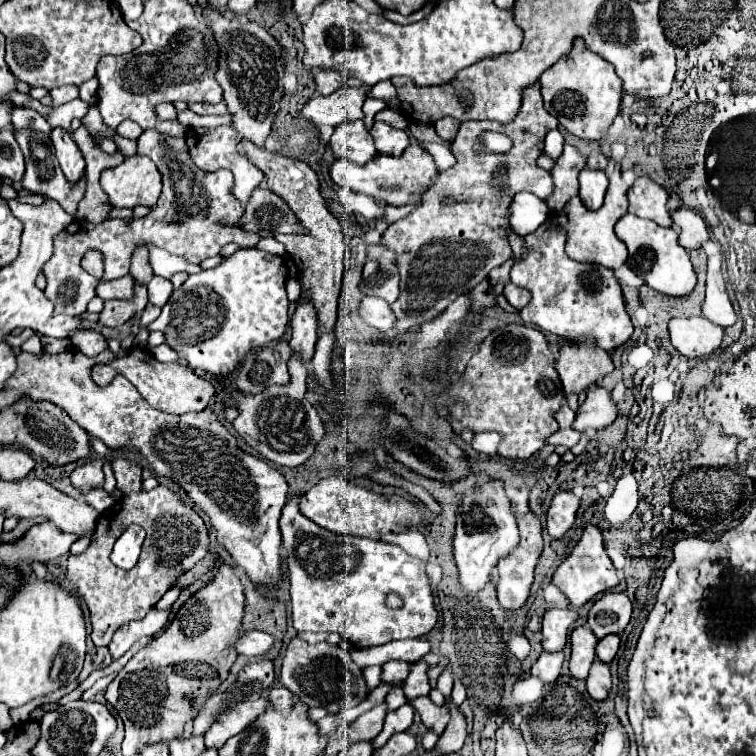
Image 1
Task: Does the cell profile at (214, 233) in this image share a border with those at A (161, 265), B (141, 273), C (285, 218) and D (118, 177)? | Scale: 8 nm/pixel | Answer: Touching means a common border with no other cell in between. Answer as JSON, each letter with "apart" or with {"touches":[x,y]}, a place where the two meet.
{"A":{"touches":[173,254]},"B":{"touches":[132,255]},"C":{"touches":[246,228]},"D":{"touches":[159,173]}}

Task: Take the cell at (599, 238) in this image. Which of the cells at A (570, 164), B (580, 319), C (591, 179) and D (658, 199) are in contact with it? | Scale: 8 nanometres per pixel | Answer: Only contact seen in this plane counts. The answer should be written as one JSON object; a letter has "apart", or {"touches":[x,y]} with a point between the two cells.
{"A":{"touches":[565,203]},"B":{"touches":[572,257]},"C":{"touches":[603,200]},"D":{"touches":[627,200]}}

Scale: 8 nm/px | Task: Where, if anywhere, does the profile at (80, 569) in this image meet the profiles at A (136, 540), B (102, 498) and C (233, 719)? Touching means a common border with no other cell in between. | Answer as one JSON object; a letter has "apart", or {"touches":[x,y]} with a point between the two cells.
{"A":{"touches":[116,542]},"B":{"touches":[120,497]},"C":"apart"}

